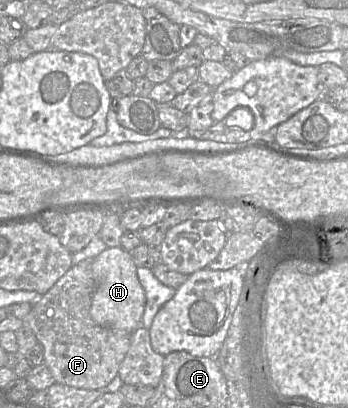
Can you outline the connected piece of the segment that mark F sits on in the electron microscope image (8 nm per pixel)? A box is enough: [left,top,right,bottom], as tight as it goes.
[26,258,131,390]

